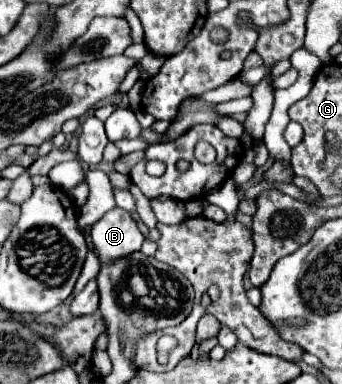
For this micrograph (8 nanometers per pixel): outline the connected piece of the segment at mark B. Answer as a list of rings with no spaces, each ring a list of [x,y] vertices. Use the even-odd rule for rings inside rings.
[[[124,209],[108,211],[98,223],[92,225],[92,243],[104,263],[128,257],[140,251],[144,235],[138,231],[132,215]]]

